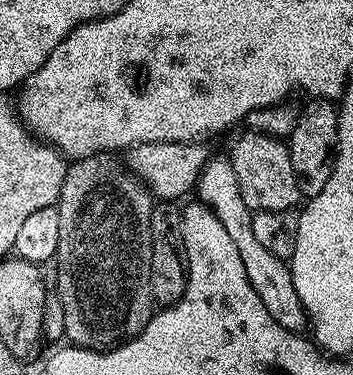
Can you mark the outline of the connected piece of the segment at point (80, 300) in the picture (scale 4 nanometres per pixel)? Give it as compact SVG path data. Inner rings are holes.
M108 153L88 155L84 159L77 159L71 164L62 181L62 193L60 202L55 209L58 213L58 249L54 266L56 266L56 284L54 290L61 298L63 320L65 322L64 339L73 347L89 347L92 351L106 351L109 347L115 347L117 343L132 339L152 320L154 314L154 296L150 285L150 253L152 252L152 238L150 237L150 213L154 206L154 196L135 175L131 174L119 158Z

